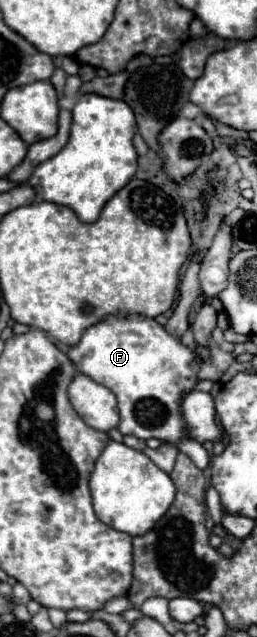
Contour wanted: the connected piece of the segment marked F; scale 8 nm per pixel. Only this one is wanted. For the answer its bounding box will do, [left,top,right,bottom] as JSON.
[66,315,200,443]

